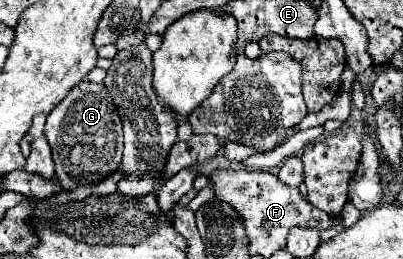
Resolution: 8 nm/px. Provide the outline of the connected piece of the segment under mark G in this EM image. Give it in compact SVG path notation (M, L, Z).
M90 81L78 83L60 105L56 105L44 127L44 137L52 147L52 159L60 191L72 191L78 185L94 185L112 175L122 159L122 121L114 101L104 85Z

